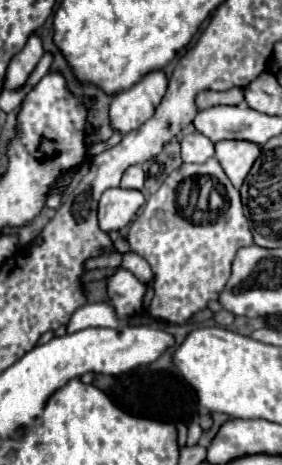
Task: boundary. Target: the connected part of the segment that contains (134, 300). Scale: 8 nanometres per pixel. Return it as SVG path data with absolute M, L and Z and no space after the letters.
M118 268L118 272L108 278L108 296L120 320L128 320L142 308L142 298L146 294L146 284L142 284L132 272Z

